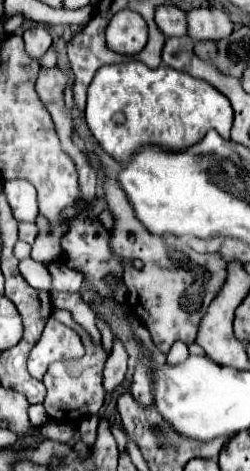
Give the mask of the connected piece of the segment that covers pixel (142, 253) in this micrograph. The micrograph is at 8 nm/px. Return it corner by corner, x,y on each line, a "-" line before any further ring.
101,148
97,150
101,156
101,162
107,168
107,182
105,182
105,198
109,204
109,210
115,216
115,230
111,232
111,248
115,254
129,258
139,258
143,262
141,270
135,270
133,266
125,268
125,286
128,290
128,305
133,308
135,315
143,326
149,330
153,344
167,354
171,344
175,340
181,340
185,344
195,342
199,322
203,320
203,314
207,312
213,298
219,294
219,288
225,284
225,262
219,254
197,254
193,252
183,238
165,234
155,236
147,232
143,224
133,214
131,204
125,198
125,192
117,184
117,172
119,162
115,162
111,156
107,156

